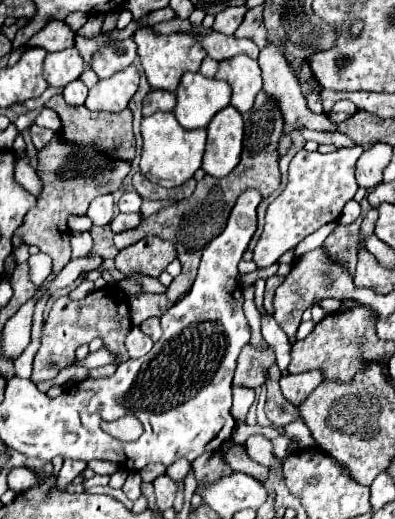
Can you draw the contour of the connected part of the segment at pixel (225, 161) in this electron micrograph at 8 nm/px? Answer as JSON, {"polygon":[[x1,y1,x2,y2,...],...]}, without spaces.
{"polygon":[[227,106,207,126,207,148,201,168,209,176,223,178,239,164,241,148,243,118,233,106]]}

